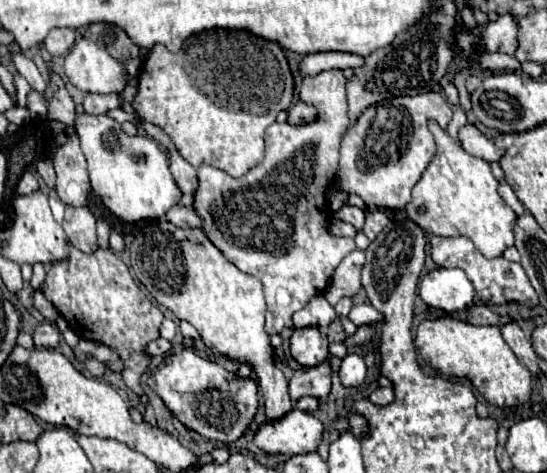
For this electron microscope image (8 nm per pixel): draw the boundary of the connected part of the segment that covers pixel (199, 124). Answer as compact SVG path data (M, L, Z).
M206 30L190 36L180 52L172 54L162 44L154 44L138 72L138 92L132 108L146 122L160 126L176 146L178 154L192 166L212 164L230 176L244 176L264 158L264 130L276 114L288 110L292 102L292 74L280 44L264 40L244 30Z

